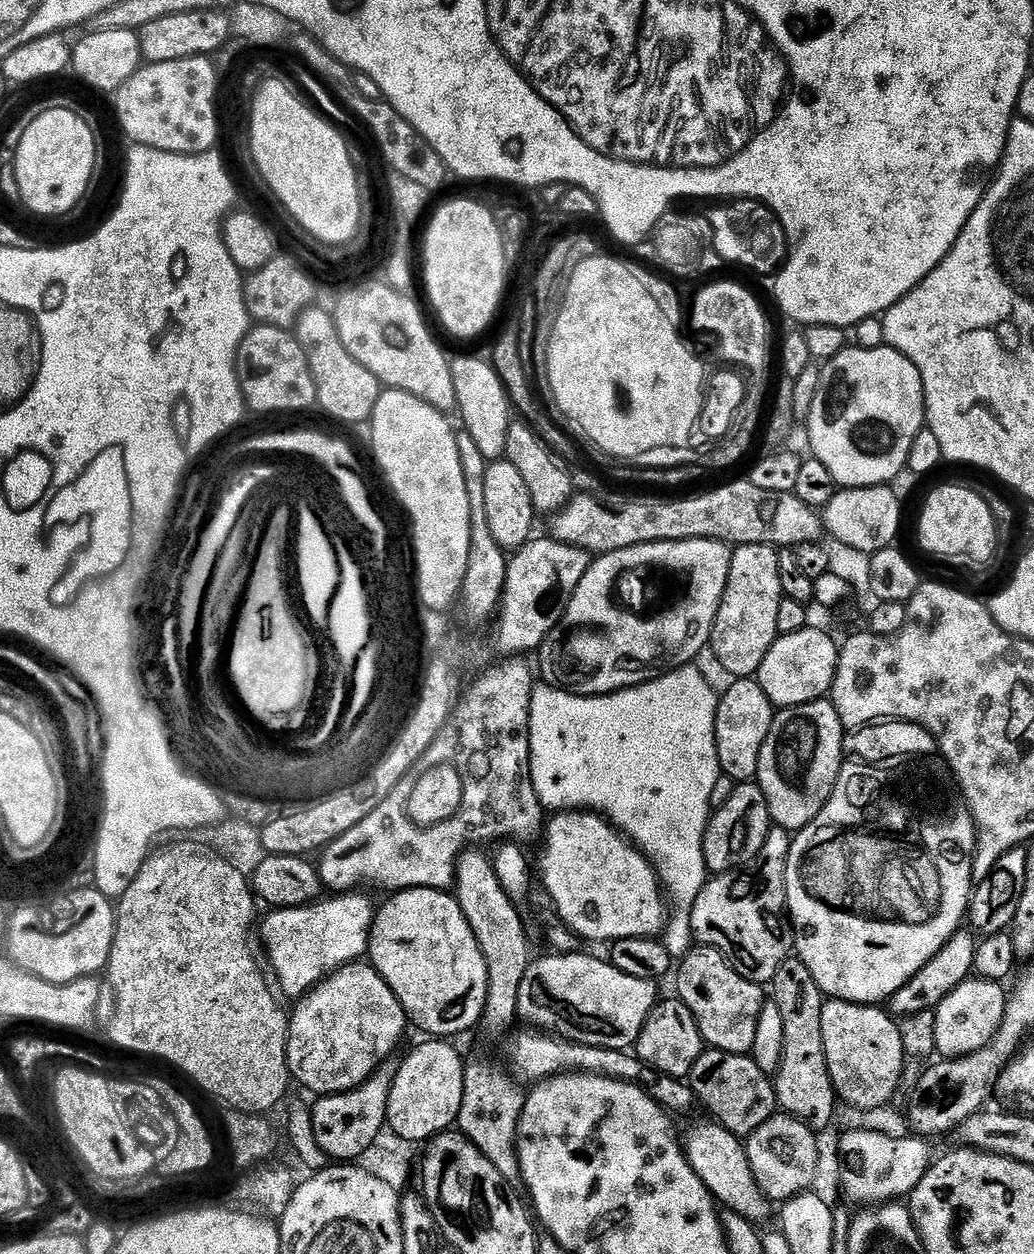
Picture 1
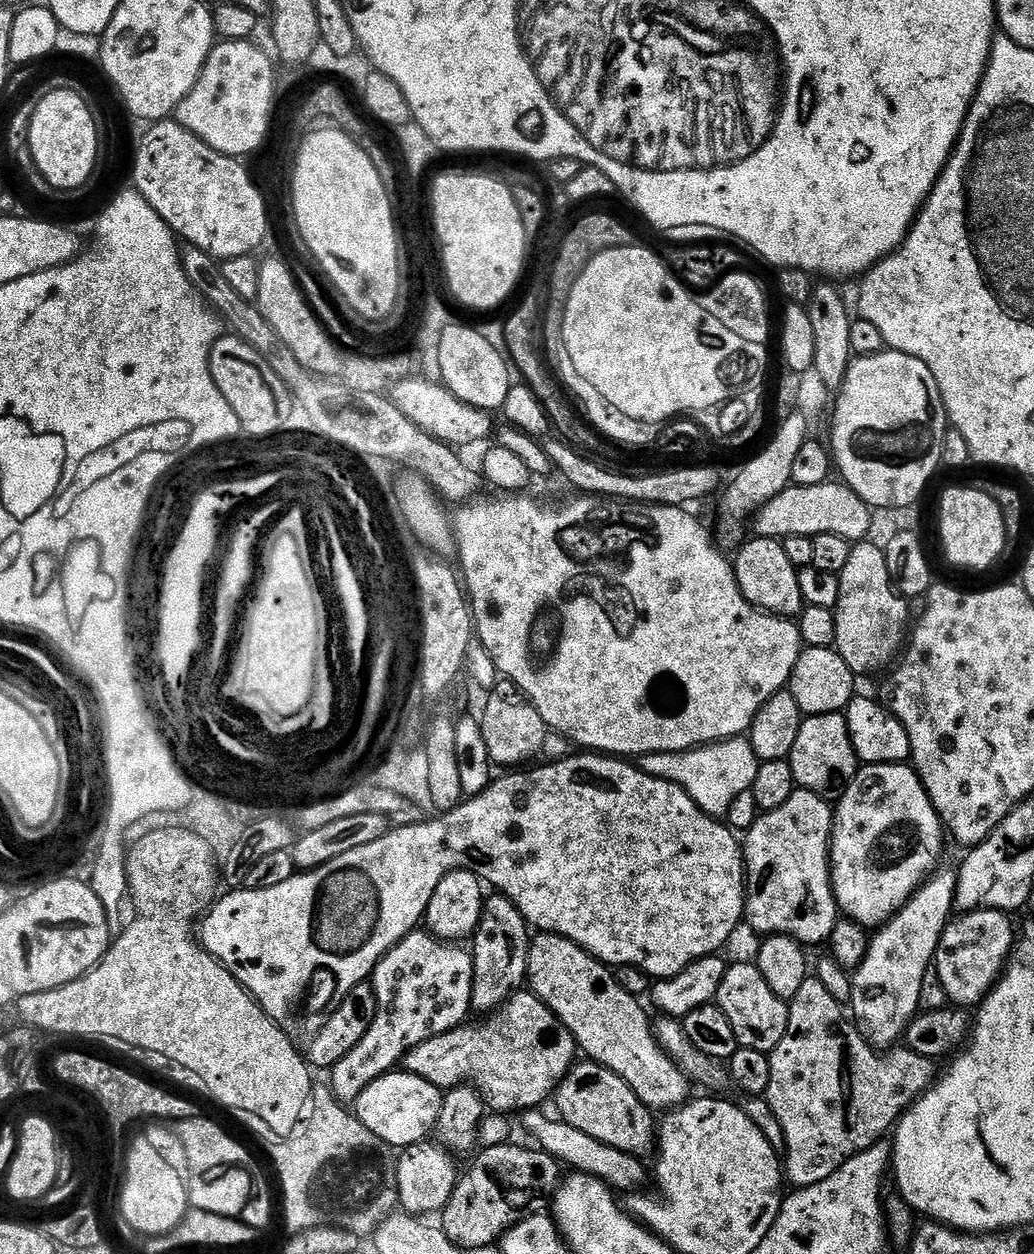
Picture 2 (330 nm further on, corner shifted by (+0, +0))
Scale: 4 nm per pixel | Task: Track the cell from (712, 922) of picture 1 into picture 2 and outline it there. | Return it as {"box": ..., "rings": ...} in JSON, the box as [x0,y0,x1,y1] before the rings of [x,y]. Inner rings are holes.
{"box":[742,787,838,945],"rings":[[[797,787],[794,794],[790,794],[790,799],[778,810],[770,810],[757,815],[757,820],[753,822],[752,829],[748,832],[748,837],[743,837],[742,847],[744,850],[744,874],[746,877],[746,895],[744,897],[744,920],[756,932],[761,932],[761,937],[770,936],[793,936],[800,941],[801,945],[808,944],[823,945],[832,936],[832,931],[838,919],[838,909],[836,906],[836,895],[832,889],[832,865],[830,863],[830,853],[832,850],[832,817],[834,808],[827,800],[823,800],[818,794],[808,792],[805,788]]]}

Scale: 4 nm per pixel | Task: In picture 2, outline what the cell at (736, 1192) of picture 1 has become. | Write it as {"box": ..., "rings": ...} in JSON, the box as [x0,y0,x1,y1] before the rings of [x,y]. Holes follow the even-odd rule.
{"box":[526,932,690,1110],"rings":[[[540,932],[539,934],[532,936],[532,945],[528,951],[528,978],[526,984],[532,993],[534,993],[535,996],[542,1001],[543,1004],[545,1004],[546,1007],[548,1007],[548,1009],[551,1010],[562,1023],[564,1023],[564,1025],[567,1026],[572,1037],[576,1039],[577,1049],[579,1049],[583,1055],[585,1052],[585,1054],[588,1055],[585,1057],[587,1057],[589,1061],[606,1066],[614,1074],[618,1074],[622,1077],[630,1086],[630,1090],[634,1090],[634,1094],[638,1094],[638,1098],[645,1104],[645,1106],[647,1106],[647,1108],[653,1110],[659,1110],[659,1108],[668,1108],[664,1110],[675,1110],[689,1099],[690,1093],[688,1093],[688,1087],[690,1087],[690,1081],[688,1077],[685,1076],[683,1070],[668,1057],[664,1047],[662,1047],[656,1040],[653,1021],[651,1019],[648,1021],[648,1016],[644,1013],[643,1006],[640,1005],[643,1003],[641,1003],[637,997],[626,994],[626,990],[622,990],[622,986],[618,986],[613,969],[609,967],[609,965],[602,963],[601,960],[596,960],[584,948],[578,947],[574,942],[570,942],[570,938],[559,936],[553,932]]]}

